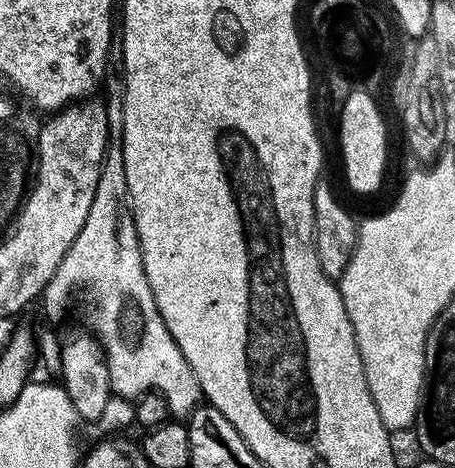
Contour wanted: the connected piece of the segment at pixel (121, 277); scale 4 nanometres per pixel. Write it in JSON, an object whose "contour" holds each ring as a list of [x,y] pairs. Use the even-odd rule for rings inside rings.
{"contour":[[[120,83],[109,88],[109,100],[104,101],[109,115],[109,137],[101,163],[99,186],[95,186],[95,202],[87,210],[83,230],[71,242],[59,270],[43,293],[45,312],[57,316],[65,300],[65,288],[82,288],[89,299],[89,324],[92,335],[105,354],[112,395],[126,396],[129,402],[145,392],[158,392],[167,398],[170,413],[188,418],[202,403],[201,387],[187,362],[183,350],[171,338],[171,330],[155,306],[151,282],[143,270],[143,254],[139,234],[135,230],[133,210],[129,207],[127,166],[123,166],[123,106],[125,97]]]}

